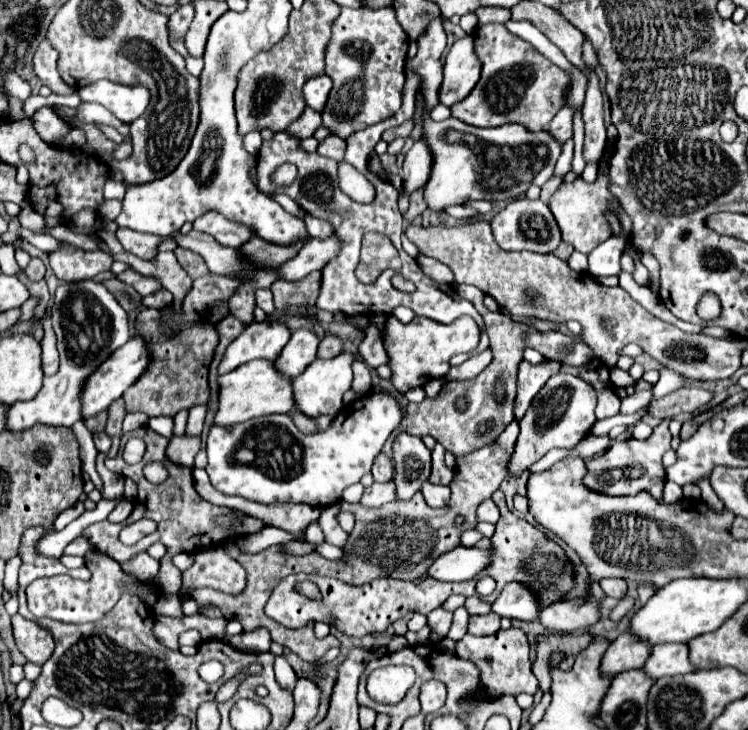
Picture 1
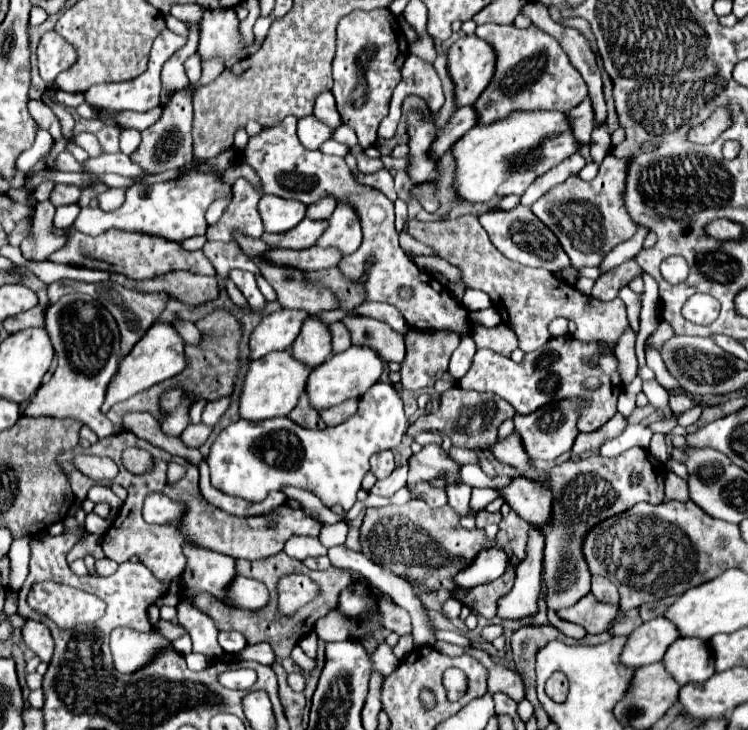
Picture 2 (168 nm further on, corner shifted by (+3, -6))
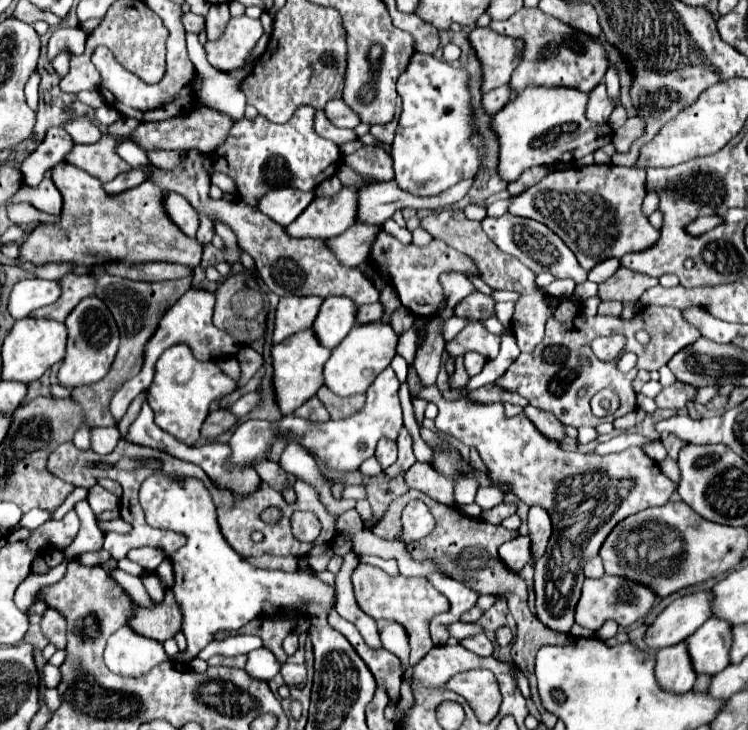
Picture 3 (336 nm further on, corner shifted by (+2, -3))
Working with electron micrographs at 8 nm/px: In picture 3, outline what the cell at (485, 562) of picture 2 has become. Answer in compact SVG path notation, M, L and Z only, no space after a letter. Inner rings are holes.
M528 535L518 537L518 539L512 539L500 547L500 557L510 569L520 571L526 563L532 561L532 549L530 547L532 547L532 541L528 539Z

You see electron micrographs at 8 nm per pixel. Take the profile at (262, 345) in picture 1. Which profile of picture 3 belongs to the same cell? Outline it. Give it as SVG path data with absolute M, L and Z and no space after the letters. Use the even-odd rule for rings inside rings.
M316 295L282 297L278 303L278 309L276 309L276 327L274 327L272 341L280 343L286 337L294 335L296 331L312 327L322 303L324 303L324 299L320 299Z

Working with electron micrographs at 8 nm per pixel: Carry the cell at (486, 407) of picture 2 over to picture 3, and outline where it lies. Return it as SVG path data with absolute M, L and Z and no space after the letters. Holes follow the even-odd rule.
M484 385L480 389L474 389L470 395L468 395L472 401L478 401L478 403L518 403L522 407L528 405L528 399L524 399L522 395L516 395L512 391L504 391L502 387L496 387L496 385Z

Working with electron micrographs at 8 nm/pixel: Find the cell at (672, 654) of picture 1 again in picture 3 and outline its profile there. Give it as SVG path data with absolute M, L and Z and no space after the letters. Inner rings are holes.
M710 617L692 637L688 637L688 651L696 673L716 675L730 665L728 651L732 645L732 625L724 619Z

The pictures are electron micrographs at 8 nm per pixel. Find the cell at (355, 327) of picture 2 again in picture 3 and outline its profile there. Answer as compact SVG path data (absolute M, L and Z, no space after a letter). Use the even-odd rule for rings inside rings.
M410 369L410 391L416 393L422 399L428 399L438 405L438 417L436 417L436 429L440 433L448 433L462 441L468 447L476 447L480 453L486 473L490 475L490 481L494 485L506 485L520 501L526 505L540 505L550 513L554 533L550 537L550 543L546 547L546 553L534 563L536 575L534 575L534 589L536 589L536 617L550 629L560 631L560 633L570 633L570 627L574 625L574 609L580 599L580 589L584 583L584 573L582 565L586 559L598 555L604 539L610 535L612 527L616 527L622 519L648 509L656 505L666 505L670 495L676 491L676 483L670 481L666 475L662 475L660 467L656 461L646 457L646 453L640 447L630 447L622 453L612 453L612 455L582 455L582 453L570 453L562 451L560 445L554 439L544 437L534 423L526 415L518 415L508 419L504 415L504 405L502 403L476 403L468 397L448 401L442 397L442 393L436 389L436 385L422 387L420 379L414 371Z

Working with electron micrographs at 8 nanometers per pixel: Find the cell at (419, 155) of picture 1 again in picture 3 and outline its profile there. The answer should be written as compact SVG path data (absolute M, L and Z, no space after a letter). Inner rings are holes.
M504 85L504 87L496 87L496 89L488 91L488 93L482 97L482 103L484 103L484 109L494 115L494 113L498 113L512 97L514 97L512 87Z

